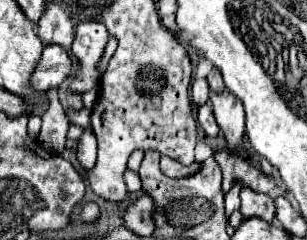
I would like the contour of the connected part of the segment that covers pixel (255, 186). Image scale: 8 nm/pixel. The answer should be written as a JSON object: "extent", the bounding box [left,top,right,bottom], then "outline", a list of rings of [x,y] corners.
{"extent":[215,151,275,193],"outline":[[[215,151],[215,161],[223,171],[223,191],[229,191],[235,181],[241,181],[245,187],[251,187],[257,193],[269,193],[275,187],[275,179],[255,169],[245,157],[231,151]]]}

